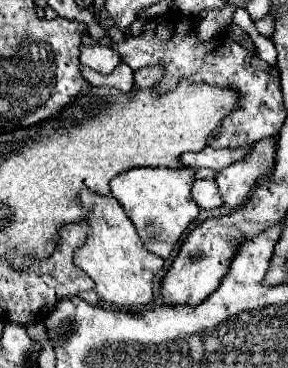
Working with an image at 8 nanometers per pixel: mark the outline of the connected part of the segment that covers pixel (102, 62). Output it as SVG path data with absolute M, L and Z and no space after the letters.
M92 44L80 50L80 62L84 66L94 68L100 74L112 74L116 66L122 62L120 54L114 48L102 46L102 44Z

